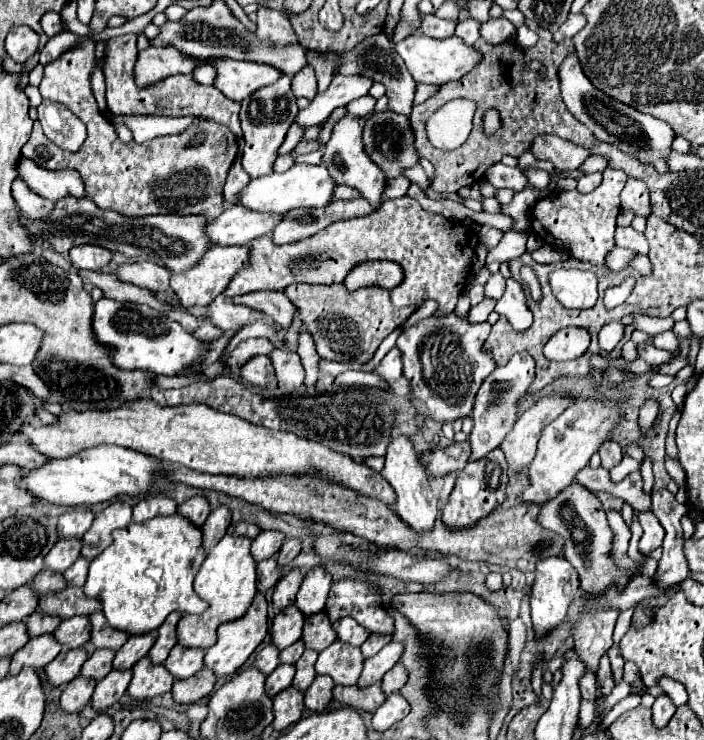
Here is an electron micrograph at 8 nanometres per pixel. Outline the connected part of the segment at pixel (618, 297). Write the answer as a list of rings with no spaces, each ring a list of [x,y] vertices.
[[[611,287],[605,291],[604,294],[604,305],[608,309],[617,307],[626,301],[630,295],[630,288],[620,288],[620,287]]]

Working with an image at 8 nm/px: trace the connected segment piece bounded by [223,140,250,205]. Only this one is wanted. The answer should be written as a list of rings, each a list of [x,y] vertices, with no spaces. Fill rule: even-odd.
[[[238,141],[237,158],[228,173],[226,182],[223,187],[223,196],[226,202],[232,205],[237,205],[237,196],[239,192],[250,182],[250,176],[244,171],[241,166],[242,151],[244,149],[244,141]]]

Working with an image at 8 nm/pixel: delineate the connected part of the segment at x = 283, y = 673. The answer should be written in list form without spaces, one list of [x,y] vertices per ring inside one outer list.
[[[279,664],[279,666],[267,676],[267,682],[265,682],[267,694],[269,694],[269,696],[275,696],[275,694],[279,694],[281,690],[285,690],[287,686],[291,686],[293,676],[295,676],[295,666],[293,666],[293,664]]]

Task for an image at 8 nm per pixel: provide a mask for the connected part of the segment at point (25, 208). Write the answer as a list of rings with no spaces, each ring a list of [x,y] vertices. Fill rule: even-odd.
[[[17,176],[13,180],[13,198],[15,198],[15,204],[17,204],[17,210],[21,210],[25,216],[29,216],[31,220],[37,220],[37,218],[45,218],[51,208],[55,206],[55,202],[51,200],[45,200],[41,196],[37,196],[35,192],[31,192],[27,188],[27,184],[21,180],[21,176]]]

